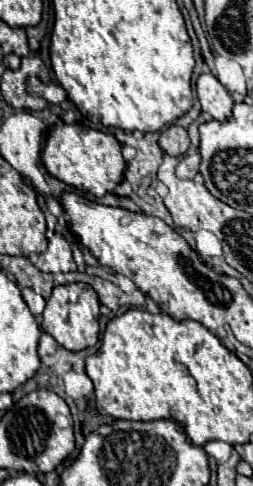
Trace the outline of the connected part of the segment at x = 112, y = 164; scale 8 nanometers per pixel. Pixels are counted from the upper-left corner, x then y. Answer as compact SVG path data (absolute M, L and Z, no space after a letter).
M61 123L52 128L42 152L42 164L50 176L98 198L114 190L124 180L126 170L122 144L112 134L84 128L78 123Z

